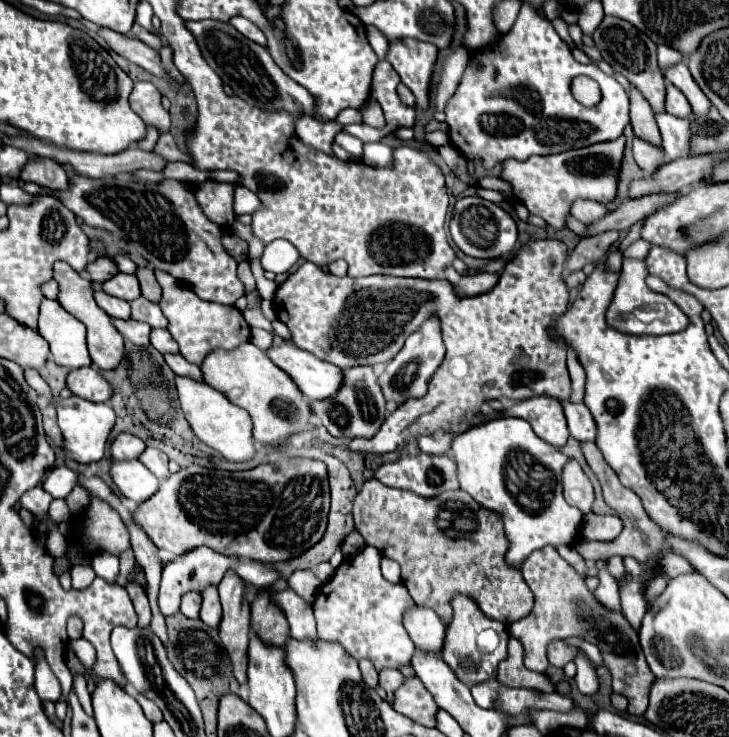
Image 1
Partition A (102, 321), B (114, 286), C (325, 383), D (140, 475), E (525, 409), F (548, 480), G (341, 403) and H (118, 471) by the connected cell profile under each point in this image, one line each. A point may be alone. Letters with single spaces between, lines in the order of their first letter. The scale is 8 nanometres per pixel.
A
B
C
D H
E
F
G

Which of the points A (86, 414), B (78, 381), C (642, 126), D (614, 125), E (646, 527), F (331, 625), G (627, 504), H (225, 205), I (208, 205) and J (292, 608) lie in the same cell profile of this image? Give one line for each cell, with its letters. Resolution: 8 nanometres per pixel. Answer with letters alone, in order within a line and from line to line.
A
B
C
D
E G
F
H I
J

